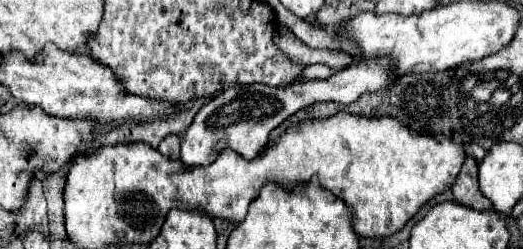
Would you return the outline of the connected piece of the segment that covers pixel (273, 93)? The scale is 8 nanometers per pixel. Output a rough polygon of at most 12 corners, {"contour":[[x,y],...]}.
{"contour":[[381,65],[327,81],[227,87],[181,141],[185,165],[223,149],[251,161],[269,133],[319,101],[349,105],[393,87]]}

